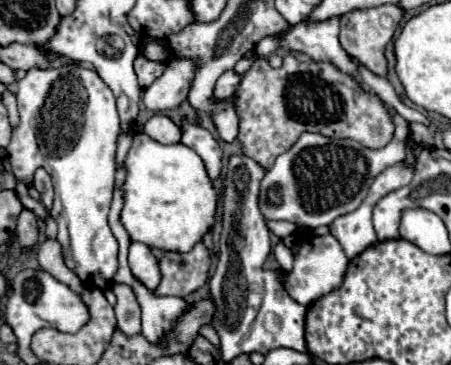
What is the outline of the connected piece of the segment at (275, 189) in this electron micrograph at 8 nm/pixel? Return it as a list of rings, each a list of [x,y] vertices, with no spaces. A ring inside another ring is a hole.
[[[394,113],[394,125],[396,133],[392,141],[382,149],[368,149],[352,139],[330,139],[318,133],[300,135],[292,149],[282,153],[262,179],[258,205],[264,219],[290,221],[298,227],[296,233],[300,235],[320,225],[330,225],[336,217],[354,211],[362,203],[362,197],[366,197],[378,173],[396,163],[408,165],[408,121]]]

